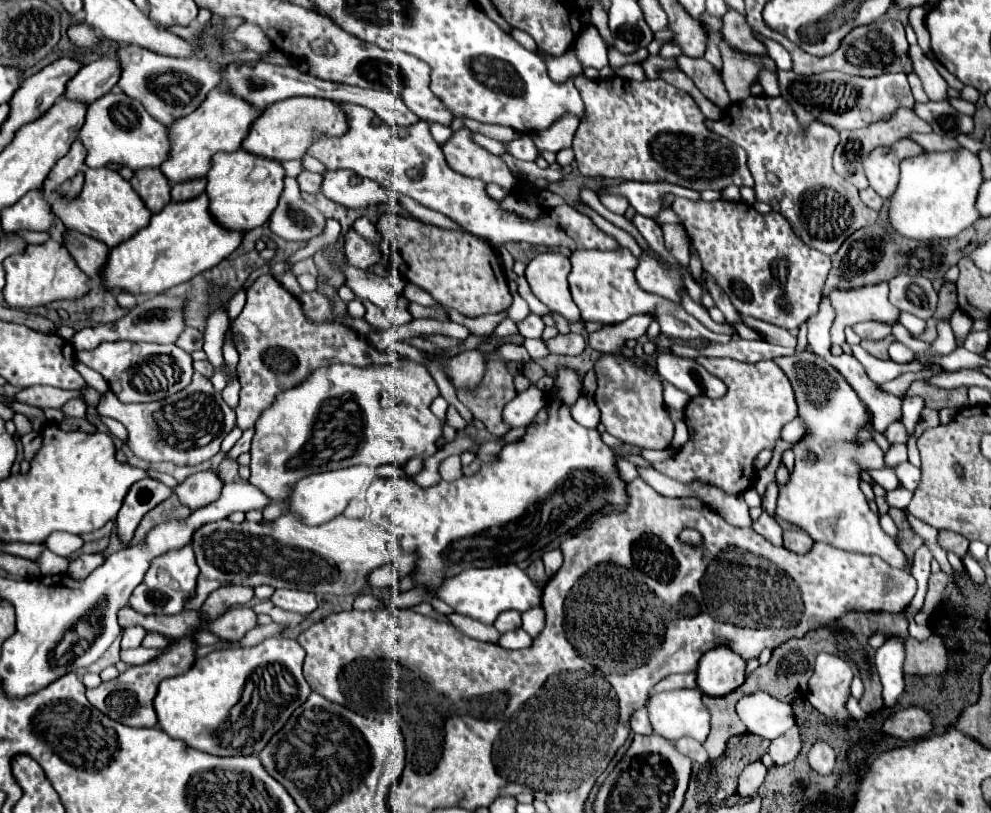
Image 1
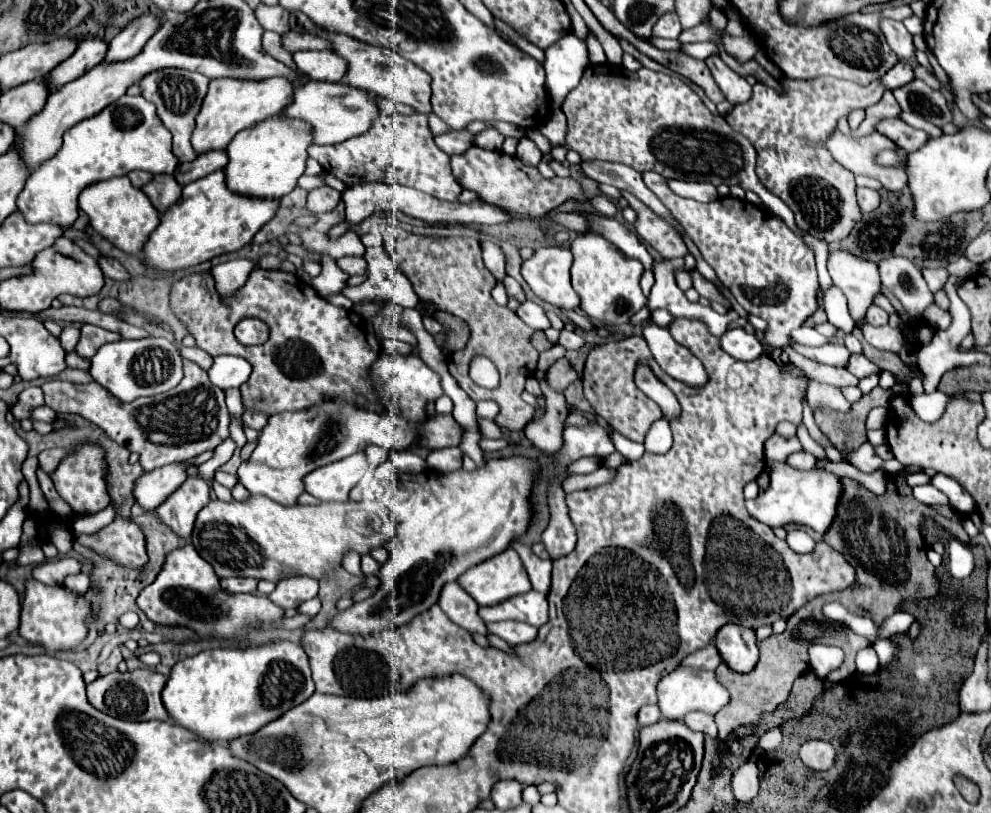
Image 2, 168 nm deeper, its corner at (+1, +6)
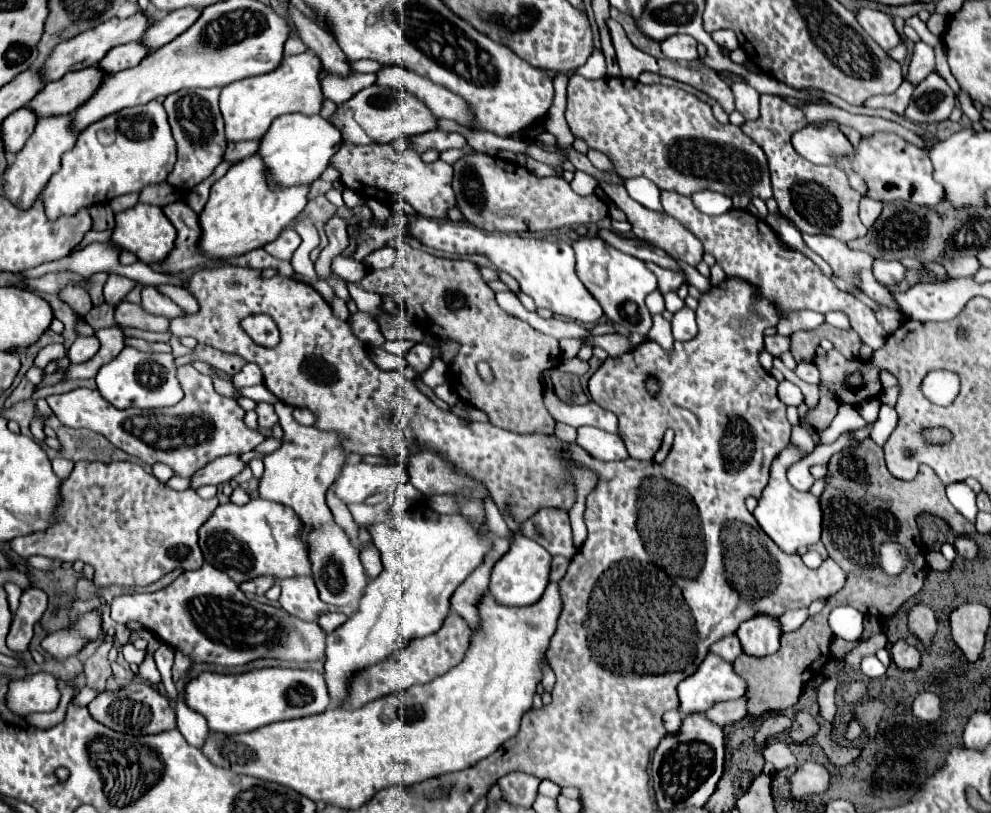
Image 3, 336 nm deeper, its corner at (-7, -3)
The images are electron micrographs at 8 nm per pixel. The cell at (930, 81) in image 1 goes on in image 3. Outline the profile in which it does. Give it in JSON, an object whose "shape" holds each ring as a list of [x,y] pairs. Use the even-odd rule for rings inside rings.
{"shape":[[[860,8],[856,14],[858,22],[862,24],[862,28],[884,48],[884,50],[892,50],[896,48],[902,38],[892,22],[892,18],[884,12],[878,10],[870,10],[870,8]]]}

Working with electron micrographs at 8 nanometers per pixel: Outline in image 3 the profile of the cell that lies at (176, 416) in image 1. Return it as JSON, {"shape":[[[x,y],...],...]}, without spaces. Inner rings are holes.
{"shape":[[[192,364],[178,368],[178,380],[184,390],[184,398],[176,406],[156,410],[118,410],[106,402],[98,390],[90,388],[76,388],[60,396],[48,396],[46,400],[64,426],[86,426],[86,430],[104,434],[104,438],[108,438],[116,448],[144,460],[146,464],[168,464],[176,476],[190,476],[220,456],[250,452],[264,442],[260,432],[252,432],[244,426],[244,410],[238,402],[216,394],[212,380],[200,374]]]}

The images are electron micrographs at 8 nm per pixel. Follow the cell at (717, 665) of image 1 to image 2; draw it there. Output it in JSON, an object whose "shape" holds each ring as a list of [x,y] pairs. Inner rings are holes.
{"shape":[[[736,623],[724,625],[716,635],[716,647],[726,665],[738,673],[750,673],[758,661],[756,633]]]}

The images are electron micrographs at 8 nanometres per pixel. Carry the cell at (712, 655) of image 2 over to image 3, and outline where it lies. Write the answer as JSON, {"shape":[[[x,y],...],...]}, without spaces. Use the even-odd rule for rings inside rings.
{"shape":[[[726,636],[726,638],[722,638],[720,642],[712,644],[712,646],[710,646],[710,652],[712,652],[712,654],[718,654],[718,656],[724,658],[726,662],[734,662],[734,660],[742,654],[736,636]]]}

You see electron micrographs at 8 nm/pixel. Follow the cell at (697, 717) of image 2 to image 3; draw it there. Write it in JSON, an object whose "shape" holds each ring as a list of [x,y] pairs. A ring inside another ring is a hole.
{"shape":[[[738,698],[734,702],[718,702],[706,712],[706,718],[710,722],[716,722],[720,728],[732,726],[732,722],[740,722],[740,718],[746,716],[746,700]]]}

